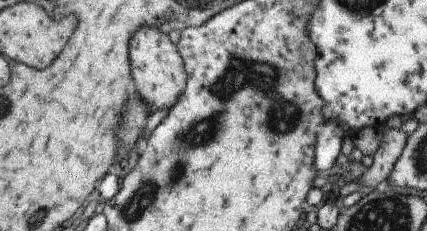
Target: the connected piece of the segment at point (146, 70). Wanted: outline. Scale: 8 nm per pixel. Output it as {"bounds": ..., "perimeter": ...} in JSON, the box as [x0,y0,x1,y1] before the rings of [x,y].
{"bounds":[129,28,188,113],"perimeter":[[[141,28],[131,38],[129,56],[131,56],[131,64],[135,68],[131,72],[133,72],[133,80],[135,80],[137,95],[140,99],[146,103],[146,106],[153,113],[160,108],[170,109],[179,100],[188,79],[184,60],[181,58],[177,47],[159,30]]]}

